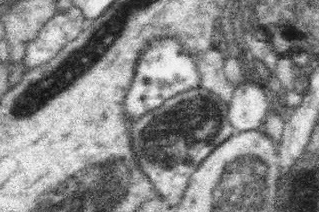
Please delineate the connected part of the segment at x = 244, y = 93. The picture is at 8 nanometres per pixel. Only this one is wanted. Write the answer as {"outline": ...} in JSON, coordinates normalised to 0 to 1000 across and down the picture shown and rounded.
{"outline":[[[762,373],[734,401],[715,481],[712,552],[740,618],[799,608],[824,594],[824,571],[850,514],[850,467],[812,392],[793,373]]]}

